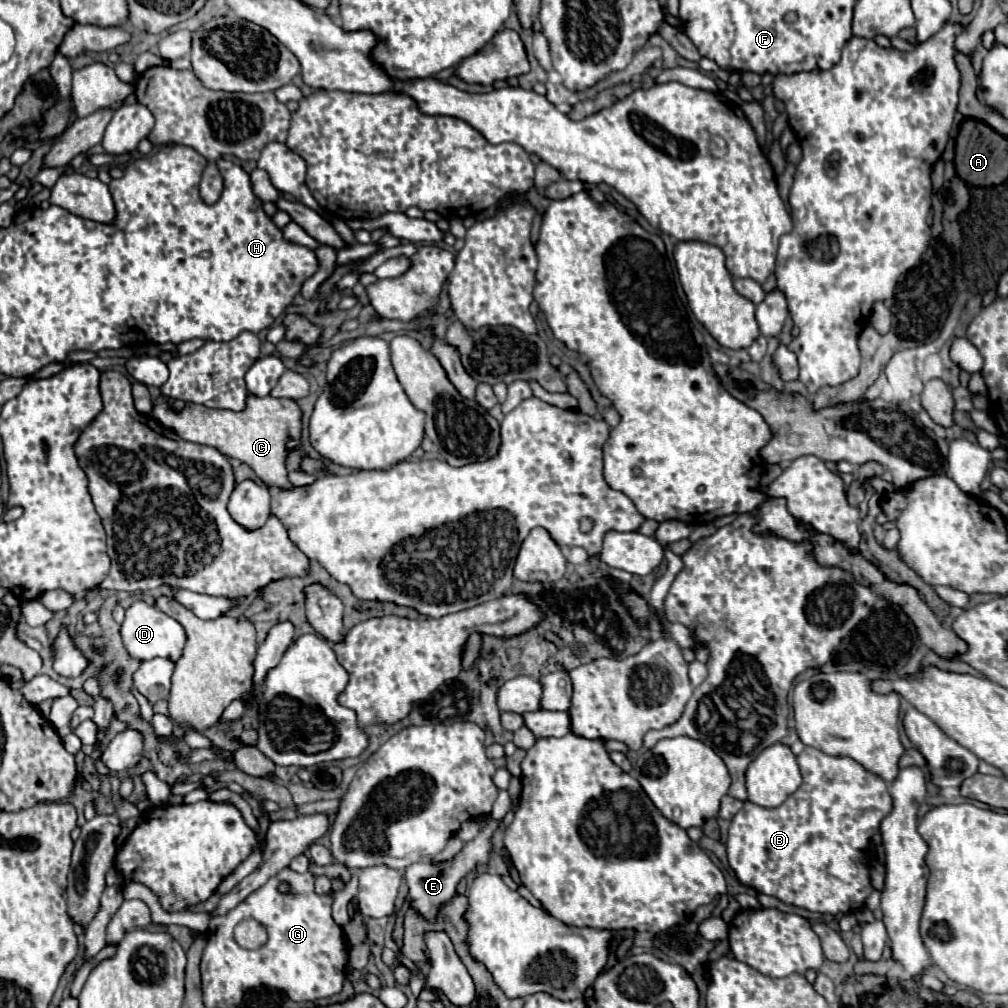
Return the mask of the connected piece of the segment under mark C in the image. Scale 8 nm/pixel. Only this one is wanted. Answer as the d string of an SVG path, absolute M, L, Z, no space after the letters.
M248 396L246 410L232 412L232 410L214 410L198 404L186 404L186 408L176 414L166 398L160 398L152 410L152 416L166 428L174 430L182 440L196 442L204 446L214 446L228 458L238 458L240 462L248 464L256 476L268 488L292 490L294 484L288 480L286 456L288 448L286 442L290 438L300 440L302 432L302 410L294 400L288 398L272 398L272 396Z

